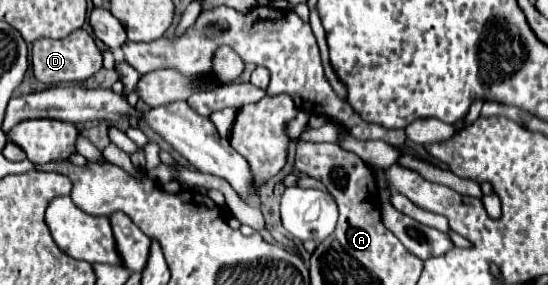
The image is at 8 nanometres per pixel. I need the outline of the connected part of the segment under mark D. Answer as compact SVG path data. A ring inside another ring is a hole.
M79 29L63 39L39 39L33 45L33 73L41 83L57 85L57 83L75 83L85 81L93 73L97 73L103 67L103 55L99 47L95 45L93 37Z

